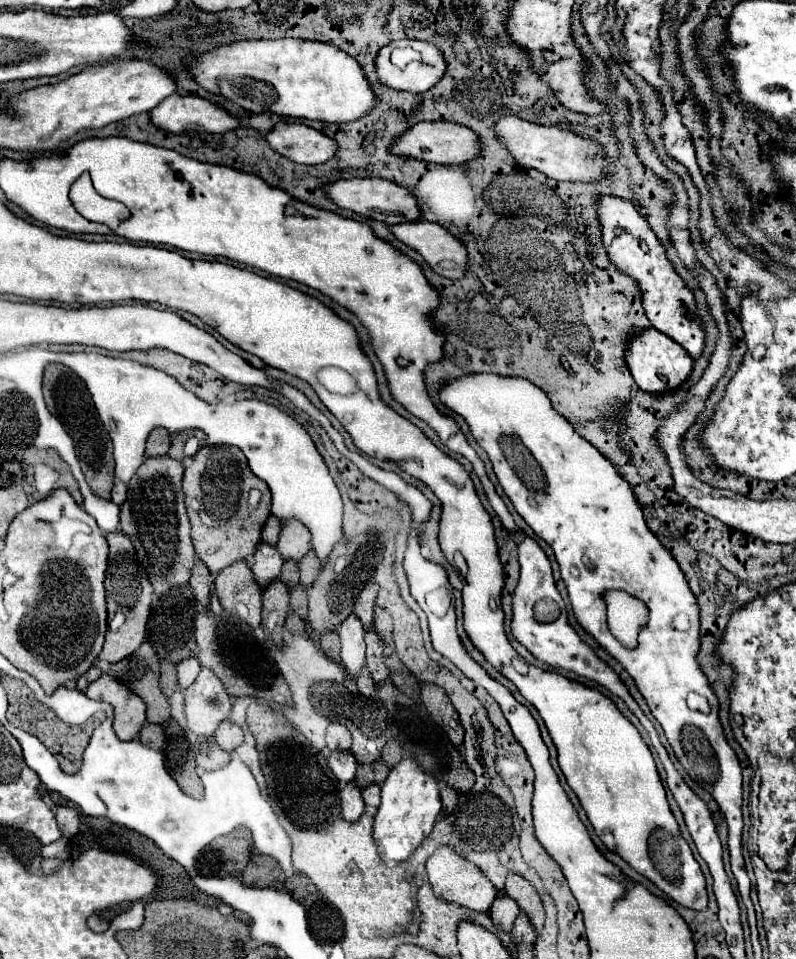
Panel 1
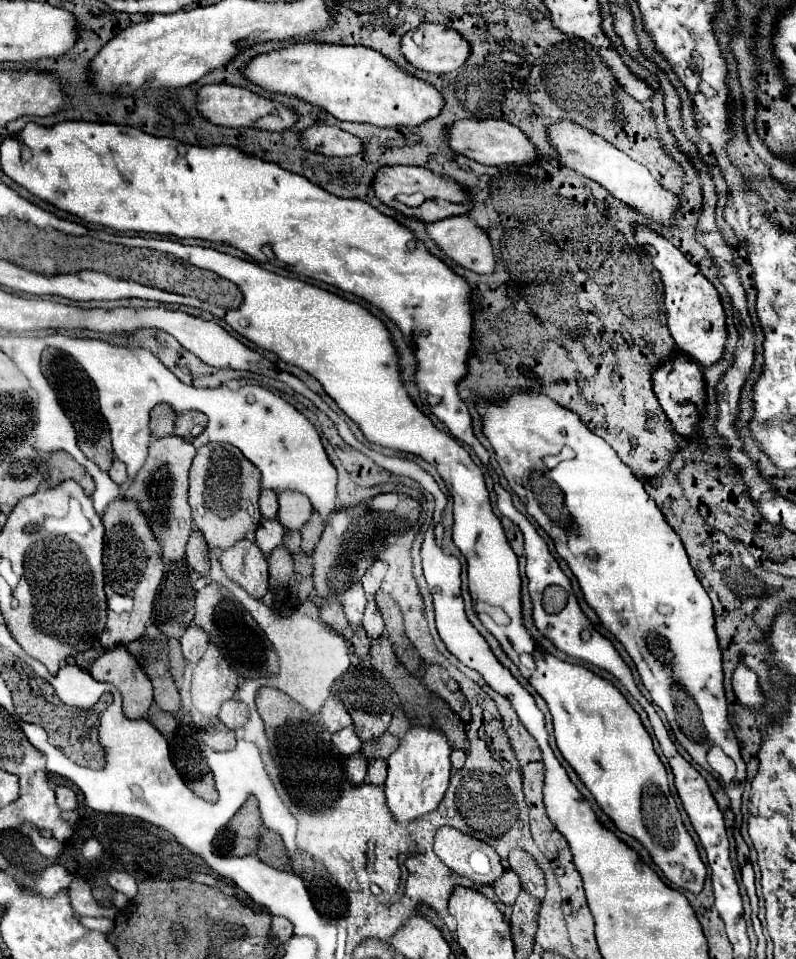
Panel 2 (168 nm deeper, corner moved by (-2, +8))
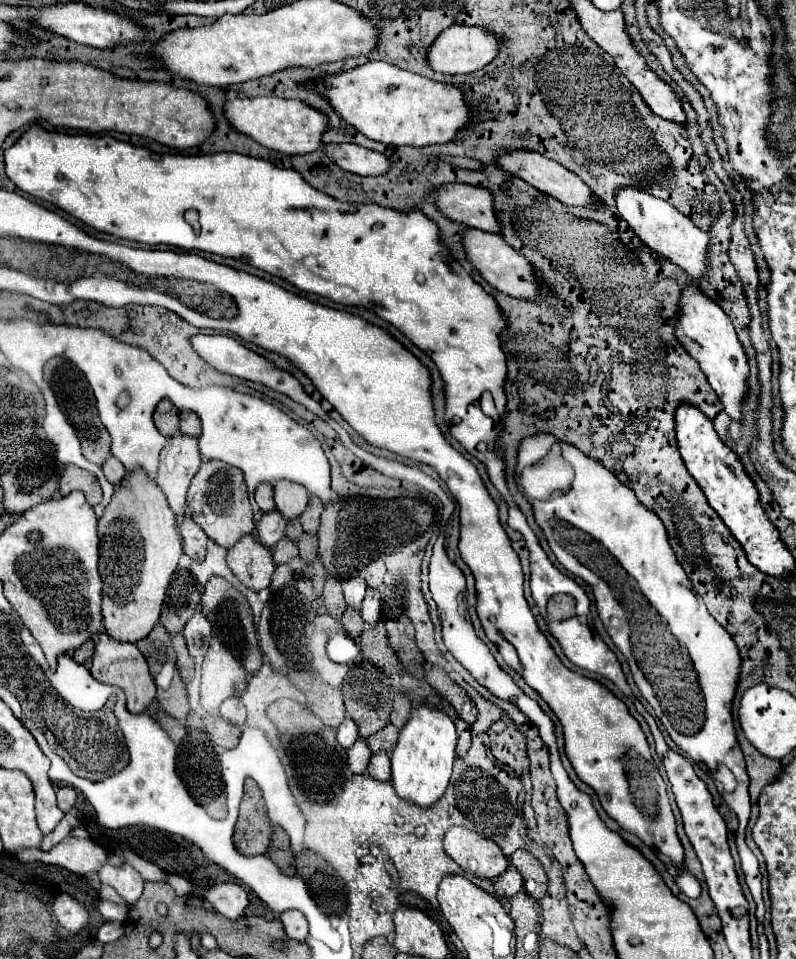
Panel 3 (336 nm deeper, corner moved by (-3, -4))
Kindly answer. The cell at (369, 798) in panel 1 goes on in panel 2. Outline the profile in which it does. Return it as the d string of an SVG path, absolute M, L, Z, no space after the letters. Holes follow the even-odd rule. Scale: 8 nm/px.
M370 759L368 761L368 783L384 785L386 781L386 761L384 759Z

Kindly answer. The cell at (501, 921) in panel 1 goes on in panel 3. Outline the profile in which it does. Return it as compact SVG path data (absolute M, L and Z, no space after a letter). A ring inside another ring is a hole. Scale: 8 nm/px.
M509 867L505 873L501 873L501 877L495 879L495 891L499 897L507 897L511 899L513 895L517 895L523 887L523 879L519 875L517 869Z

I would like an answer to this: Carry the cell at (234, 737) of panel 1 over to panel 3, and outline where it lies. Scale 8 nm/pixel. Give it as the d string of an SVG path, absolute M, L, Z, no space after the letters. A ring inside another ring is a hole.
M227 697L227 699L221 703L219 713L221 713L221 717L225 717L225 719L227 719L229 723L233 723L233 725L239 725L239 727L245 725L247 713L245 713L245 705L243 705L243 701L241 701L239 697Z

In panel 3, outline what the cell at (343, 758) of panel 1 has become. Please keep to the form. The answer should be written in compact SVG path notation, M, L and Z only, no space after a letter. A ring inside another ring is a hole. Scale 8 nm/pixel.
M345 719L339 729L337 729L337 741L343 745L343 747L351 747L355 743L355 739L359 737L359 731L357 731L357 725L353 719Z

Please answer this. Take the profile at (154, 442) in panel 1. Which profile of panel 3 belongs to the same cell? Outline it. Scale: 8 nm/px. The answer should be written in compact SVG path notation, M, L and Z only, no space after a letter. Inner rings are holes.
M169 399L159 401L153 419L155 419L155 427L165 437L173 437L179 431L179 409Z

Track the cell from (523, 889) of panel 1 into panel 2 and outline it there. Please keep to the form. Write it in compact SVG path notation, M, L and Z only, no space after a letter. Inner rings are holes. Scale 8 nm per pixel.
M512 849L508 855L508 863L510 863L510 869L520 877L522 889L532 893L532 885L534 885L534 895L542 901L546 893L546 885L544 885L542 869L536 865L534 857L522 849Z

